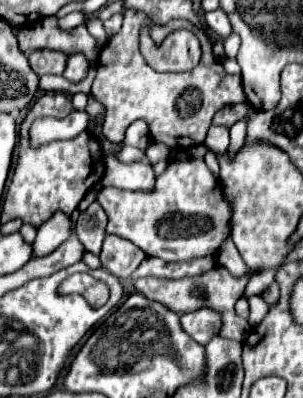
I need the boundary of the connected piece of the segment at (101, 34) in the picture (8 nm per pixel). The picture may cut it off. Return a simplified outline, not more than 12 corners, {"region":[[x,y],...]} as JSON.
{"region":[[89,19],[87,29],[99,39],[99,49],[107,37],[101,19]]}

